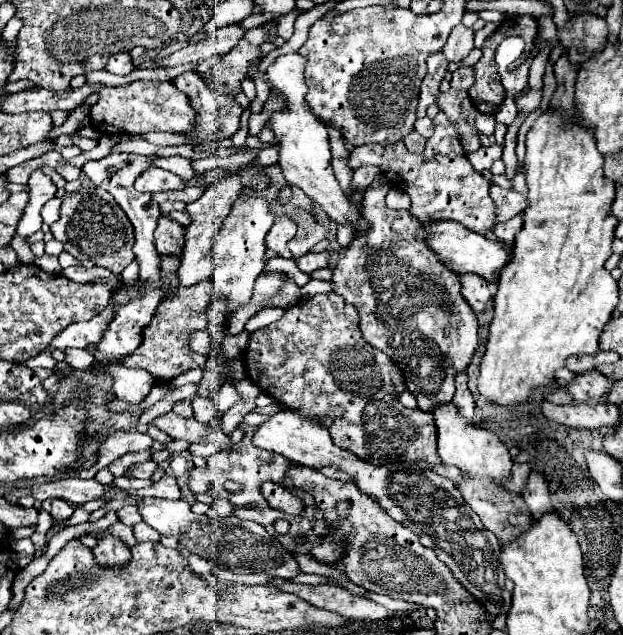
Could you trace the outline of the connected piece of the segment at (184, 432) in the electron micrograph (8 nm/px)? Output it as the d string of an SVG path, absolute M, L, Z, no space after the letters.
M167 413L153 421L161 431L165 431L171 439L185 439L189 443L219 443L223 451L233 449L233 441L217 429L203 425L195 419L183 419L175 413Z

